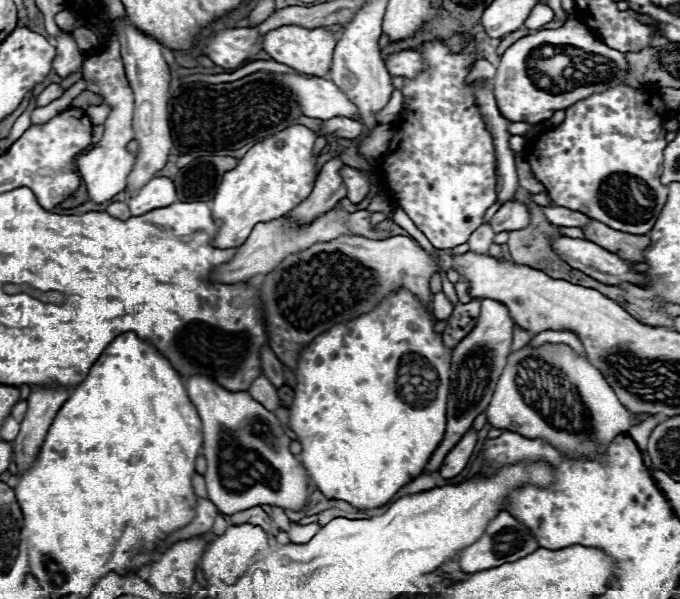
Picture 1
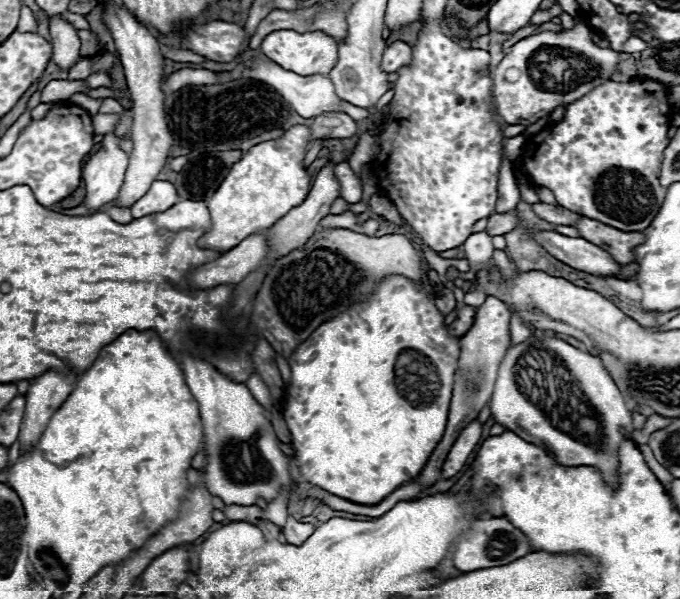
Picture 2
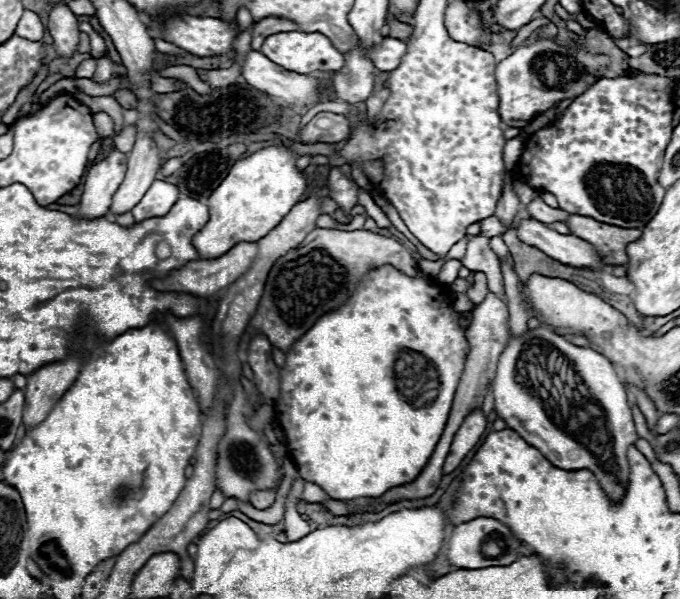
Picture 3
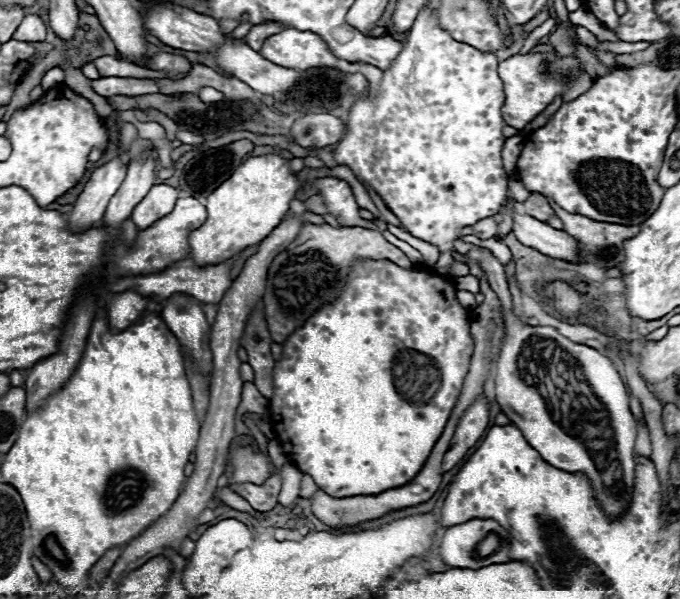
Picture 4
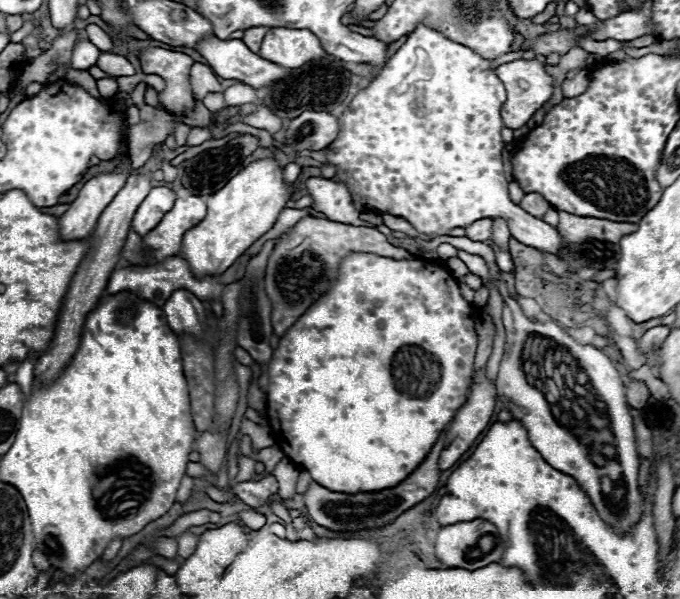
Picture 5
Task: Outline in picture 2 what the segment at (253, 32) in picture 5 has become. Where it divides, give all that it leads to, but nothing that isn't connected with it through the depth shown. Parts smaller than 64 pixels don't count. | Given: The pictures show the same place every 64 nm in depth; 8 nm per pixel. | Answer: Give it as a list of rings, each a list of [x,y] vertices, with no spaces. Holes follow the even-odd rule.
[[[272,10],[256,28],[256,34],[250,38],[250,48],[260,48],[262,40],[276,30],[296,30],[306,32],[310,26],[310,20],[314,16],[314,10],[302,10],[302,12],[284,12],[284,10]]]

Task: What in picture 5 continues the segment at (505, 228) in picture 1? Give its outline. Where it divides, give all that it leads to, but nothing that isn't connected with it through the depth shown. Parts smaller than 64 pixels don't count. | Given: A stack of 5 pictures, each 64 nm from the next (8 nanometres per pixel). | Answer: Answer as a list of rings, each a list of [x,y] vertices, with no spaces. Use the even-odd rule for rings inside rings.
[[[490,218],[476,220],[474,224],[468,224],[464,230],[470,240],[488,240],[490,232],[492,232],[492,220]]]

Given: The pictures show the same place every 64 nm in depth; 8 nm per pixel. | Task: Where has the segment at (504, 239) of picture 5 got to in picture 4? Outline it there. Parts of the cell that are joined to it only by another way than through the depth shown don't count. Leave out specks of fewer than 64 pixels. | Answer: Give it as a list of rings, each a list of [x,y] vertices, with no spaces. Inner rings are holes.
[[[510,206],[508,208],[504,208],[500,214],[496,214],[494,216],[494,220],[496,220],[496,224],[498,224],[498,238],[502,240],[502,236],[506,236],[510,230],[512,230],[512,218],[510,218]]]

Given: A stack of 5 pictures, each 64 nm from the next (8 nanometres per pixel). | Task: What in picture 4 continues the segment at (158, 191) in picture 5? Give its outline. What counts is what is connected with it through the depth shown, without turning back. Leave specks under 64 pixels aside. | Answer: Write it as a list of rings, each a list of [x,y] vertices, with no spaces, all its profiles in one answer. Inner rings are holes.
[[[156,184],[152,186],[152,190],[146,194],[146,198],[134,208],[132,212],[132,220],[136,224],[138,230],[148,228],[150,224],[154,224],[154,220],[160,220],[162,216],[166,216],[174,204],[178,200],[178,190],[166,184]]]

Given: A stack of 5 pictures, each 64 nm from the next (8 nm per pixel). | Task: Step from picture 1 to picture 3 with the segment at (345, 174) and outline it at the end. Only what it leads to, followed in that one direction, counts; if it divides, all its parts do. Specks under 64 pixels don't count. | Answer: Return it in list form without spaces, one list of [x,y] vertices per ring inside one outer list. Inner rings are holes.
[[[332,168],[328,174],[328,190],[330,198],[336,202],[336,206],[342,210],[344,216],[350,216],[352,208],[356,206],[356,184],[342,176],[340,168]]]

